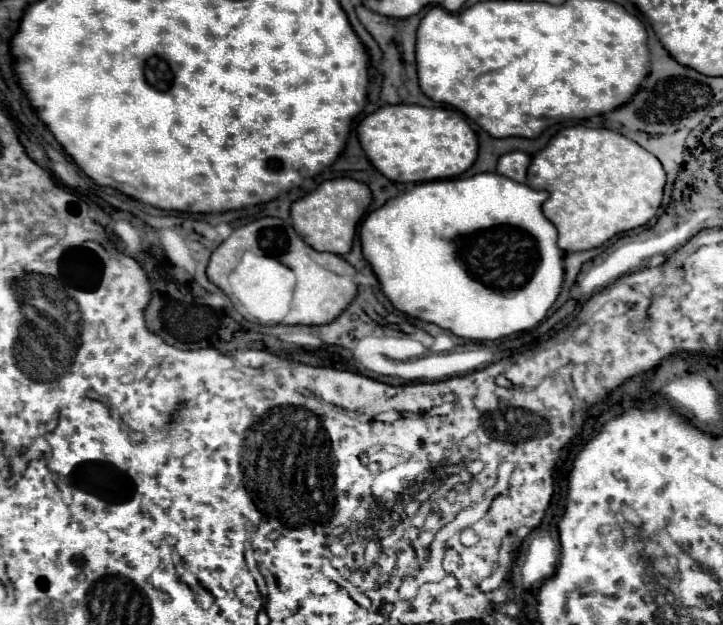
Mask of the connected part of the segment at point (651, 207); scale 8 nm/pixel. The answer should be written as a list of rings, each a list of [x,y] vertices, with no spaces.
[[[562,128],[528,166],[528,186],[548,190],[542,214],[558,230],[558,246],[564,252],[592,250],[612,236],[648,224],[662,202],[666,182],[660,160],[608,128]]]

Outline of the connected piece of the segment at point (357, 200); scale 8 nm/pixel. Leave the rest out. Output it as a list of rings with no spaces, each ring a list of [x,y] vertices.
[[[336,178],[322,182],[314,192],[296,200],[290,206],[292,226],[296,234],[314,250],[344,256],[352,248],[356,226],[372,202],[372,192],[366,184],[352,178]]]

